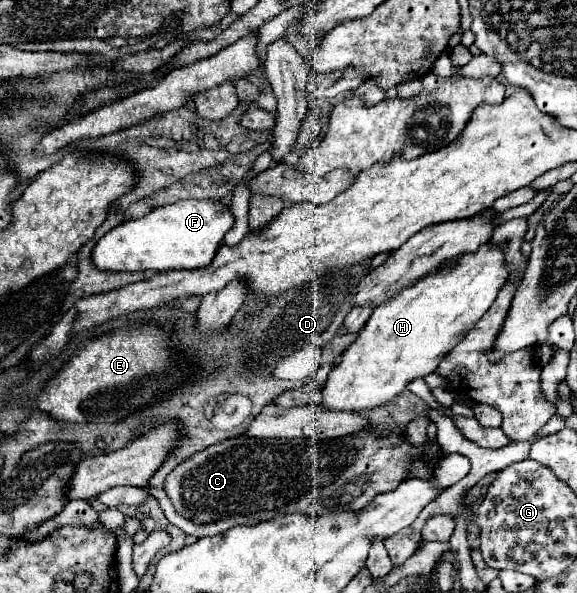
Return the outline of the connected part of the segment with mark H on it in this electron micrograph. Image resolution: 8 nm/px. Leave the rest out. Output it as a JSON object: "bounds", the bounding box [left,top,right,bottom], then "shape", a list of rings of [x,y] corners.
{"bounds":[321,244,507,412],"shape":[[[487,244],[481,250],[463,254],[457,260],[457,266],[451,272],[431,274],[421,282],[409,286],[401,294],[389,298],[383,306],[377,306],[367,320],[365,328],[359,332],[357,340],[341,354],[339,362],[329,372],[329,378],[323,386],[323,400],[321,408],[325,410],[349,410],[349,412],[363,412],[369,408],[383,406],[399,396],[413,380],[423,378],[439,366],[439,362],[449,354],[477,324],[477,320],[489,310],[495,302],[499,288],[507,278],[507,270],[503,266],[503,252],[499,248],[489,248]]]}

